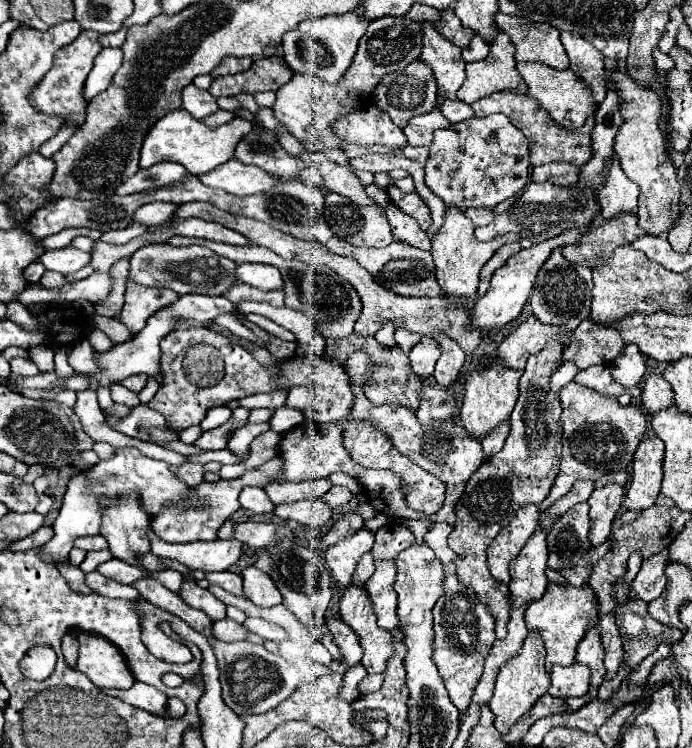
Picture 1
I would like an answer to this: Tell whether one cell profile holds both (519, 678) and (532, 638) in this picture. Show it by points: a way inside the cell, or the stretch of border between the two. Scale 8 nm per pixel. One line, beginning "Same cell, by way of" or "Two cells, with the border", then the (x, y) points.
Same cell, by way of (528, 658)

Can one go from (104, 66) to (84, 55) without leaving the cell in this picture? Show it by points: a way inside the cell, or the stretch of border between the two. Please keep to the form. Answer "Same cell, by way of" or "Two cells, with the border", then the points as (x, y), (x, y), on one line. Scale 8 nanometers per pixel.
Two cells, with the border (88, 102), (83, 95), (85, 83), (102, 48)

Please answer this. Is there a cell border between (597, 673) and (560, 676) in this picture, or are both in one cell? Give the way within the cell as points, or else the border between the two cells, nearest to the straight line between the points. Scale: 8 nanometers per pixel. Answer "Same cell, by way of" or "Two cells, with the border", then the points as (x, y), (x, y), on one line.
Two cells, with the border (573, 699), (586, 695), (586, 692), (589, 690), (590, 681), (590, 669), (586, 665), (581, 665), (581, 663), (575, 662)

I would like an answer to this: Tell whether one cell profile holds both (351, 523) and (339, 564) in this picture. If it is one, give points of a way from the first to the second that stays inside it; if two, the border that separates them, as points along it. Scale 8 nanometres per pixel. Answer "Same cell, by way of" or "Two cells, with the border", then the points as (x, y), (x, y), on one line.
Two cells, with the border (326, 548), (336, 545), (343, 539), (356, 535), (357, 531), (360, 531), (364, 526)

